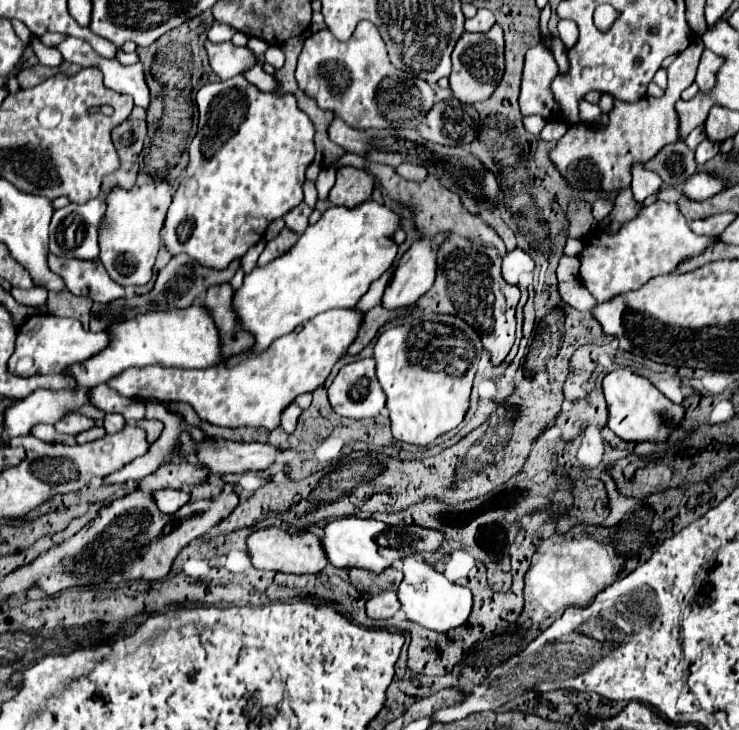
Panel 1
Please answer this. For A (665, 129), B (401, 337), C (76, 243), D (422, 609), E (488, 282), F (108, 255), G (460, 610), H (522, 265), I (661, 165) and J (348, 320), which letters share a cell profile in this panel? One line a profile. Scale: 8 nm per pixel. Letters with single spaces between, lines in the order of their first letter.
A
B
C
D G
E
F
H
I
J

